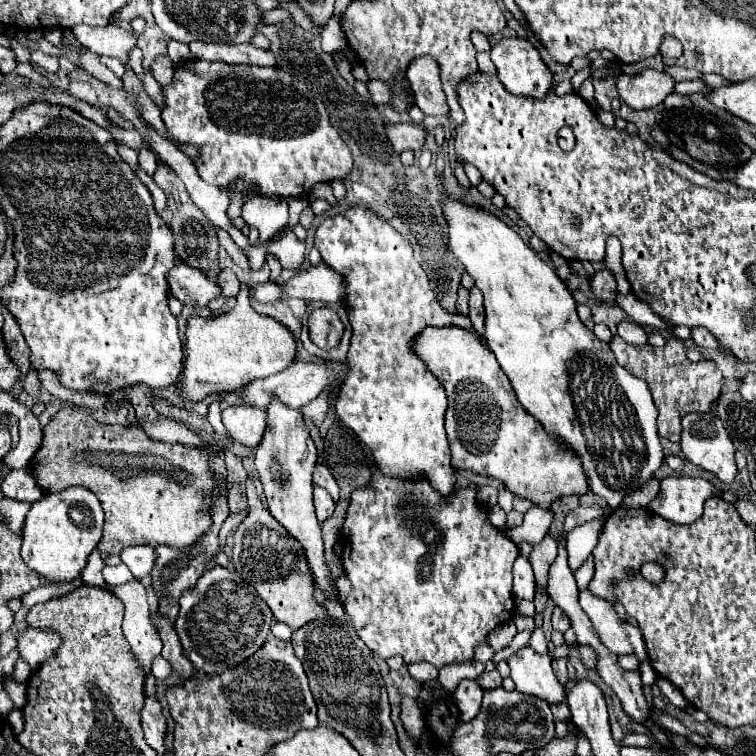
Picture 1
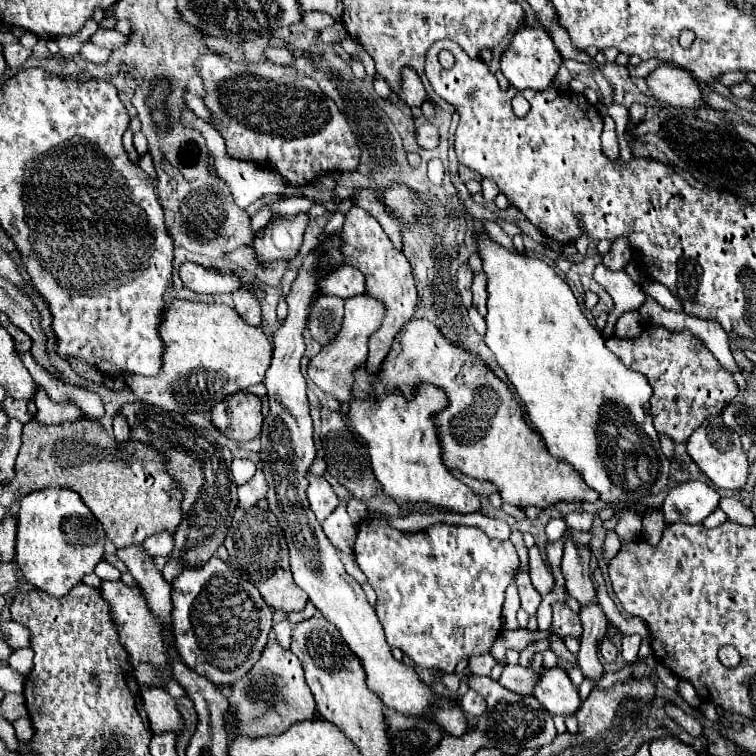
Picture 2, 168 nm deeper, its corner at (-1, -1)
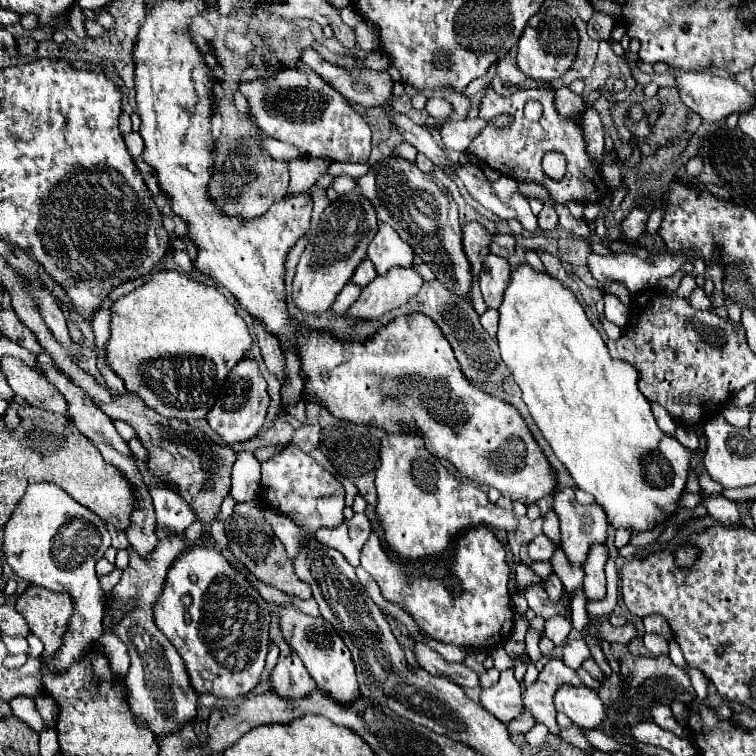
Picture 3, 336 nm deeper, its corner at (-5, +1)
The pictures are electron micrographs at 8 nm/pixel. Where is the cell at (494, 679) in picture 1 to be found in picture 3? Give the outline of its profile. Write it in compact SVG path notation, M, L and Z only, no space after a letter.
M552 658L544 666L544 670L538 676L538 682L532 686L526 686L524 692L524 706L530 708L530 712L538 718L538 722L544 722L550 730L550 734L560 734L560 726L556 724L556 708L554 708L554 694L564 684L568 686L580 686L580 678L576 670L568 668L562 660Z

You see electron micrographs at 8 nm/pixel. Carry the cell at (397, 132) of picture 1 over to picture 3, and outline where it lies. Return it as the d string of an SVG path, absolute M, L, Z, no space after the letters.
M480 116L476 118L462 118L452 120L440 126L440 136L446 148L466 152L468 144L478 136L478 132L484 128L484 120Z

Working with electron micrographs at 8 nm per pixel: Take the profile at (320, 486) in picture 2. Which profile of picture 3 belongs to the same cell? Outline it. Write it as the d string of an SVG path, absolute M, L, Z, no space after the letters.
M288 444L282 452L262 462L260 498L268 508L274 508L284 516L292 518L292 522L306 532L316 532L320 528L336 528L344 522L344 486L310 454L304 454L294 444Z

